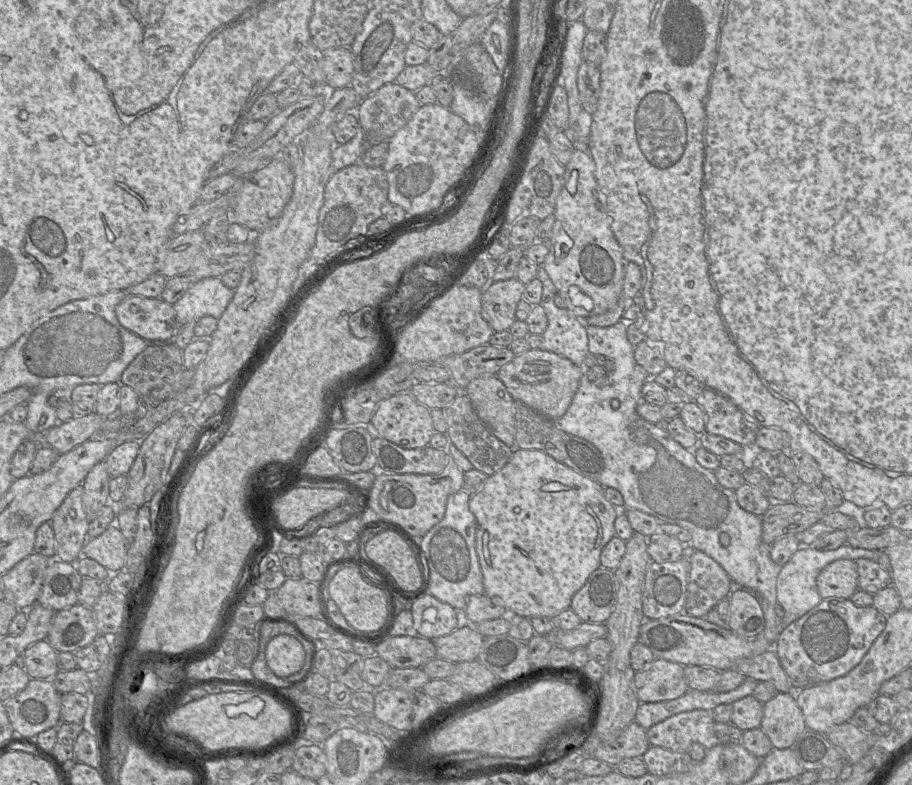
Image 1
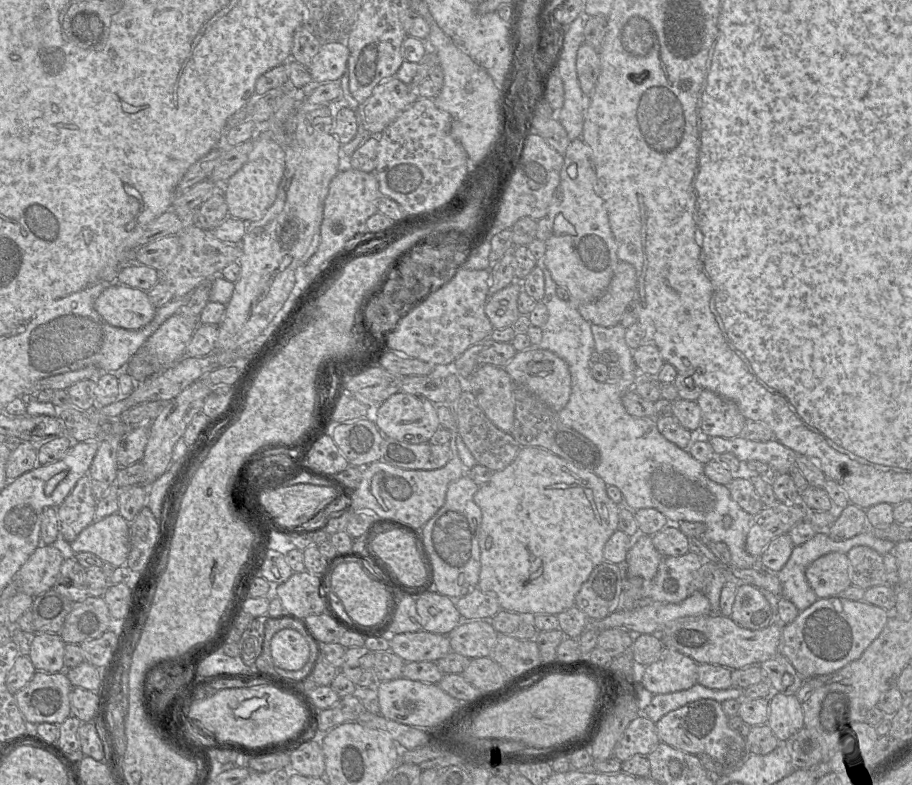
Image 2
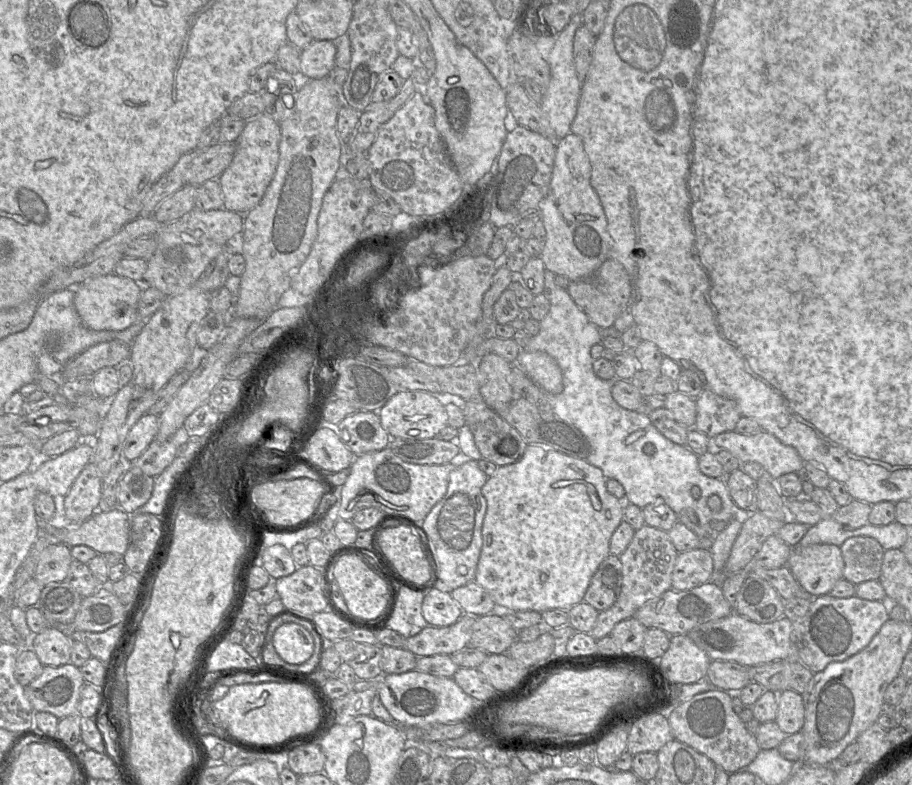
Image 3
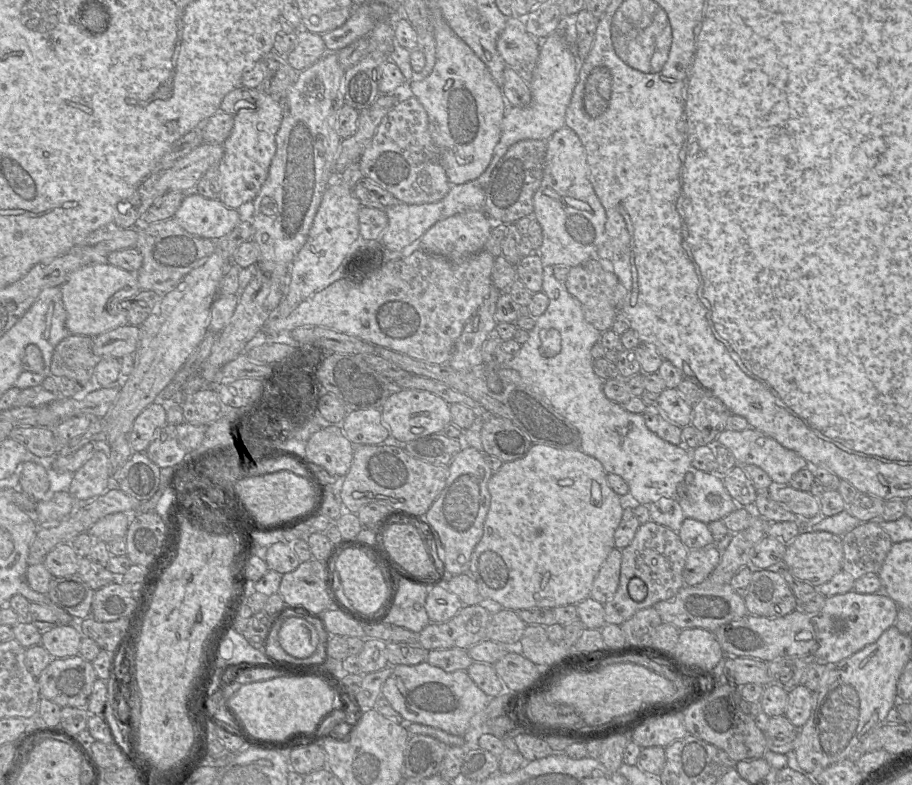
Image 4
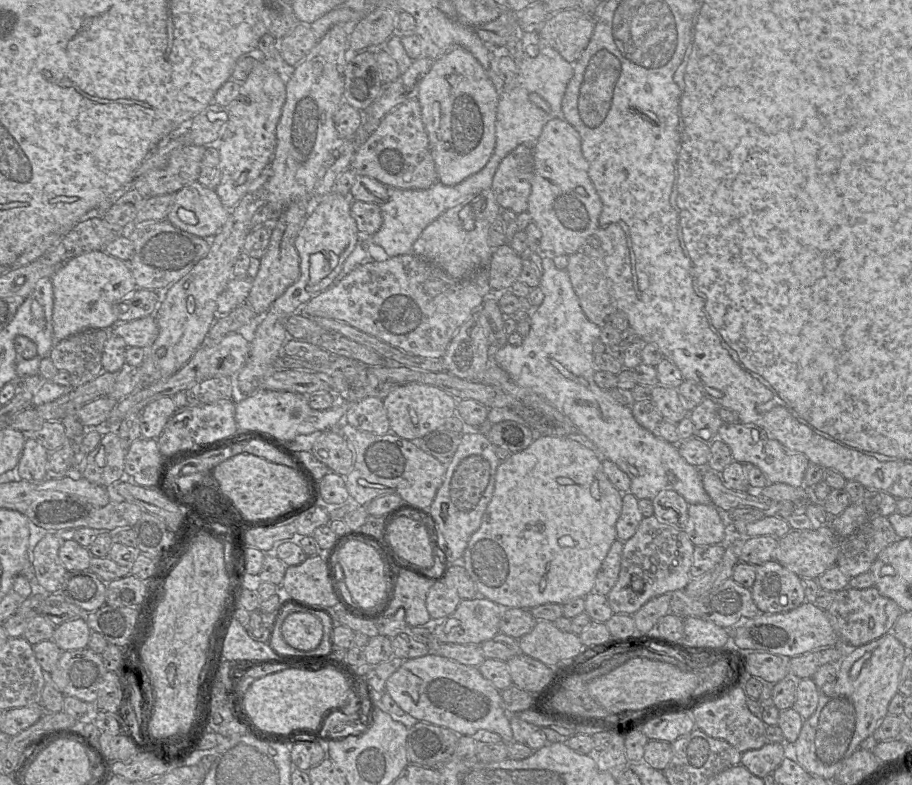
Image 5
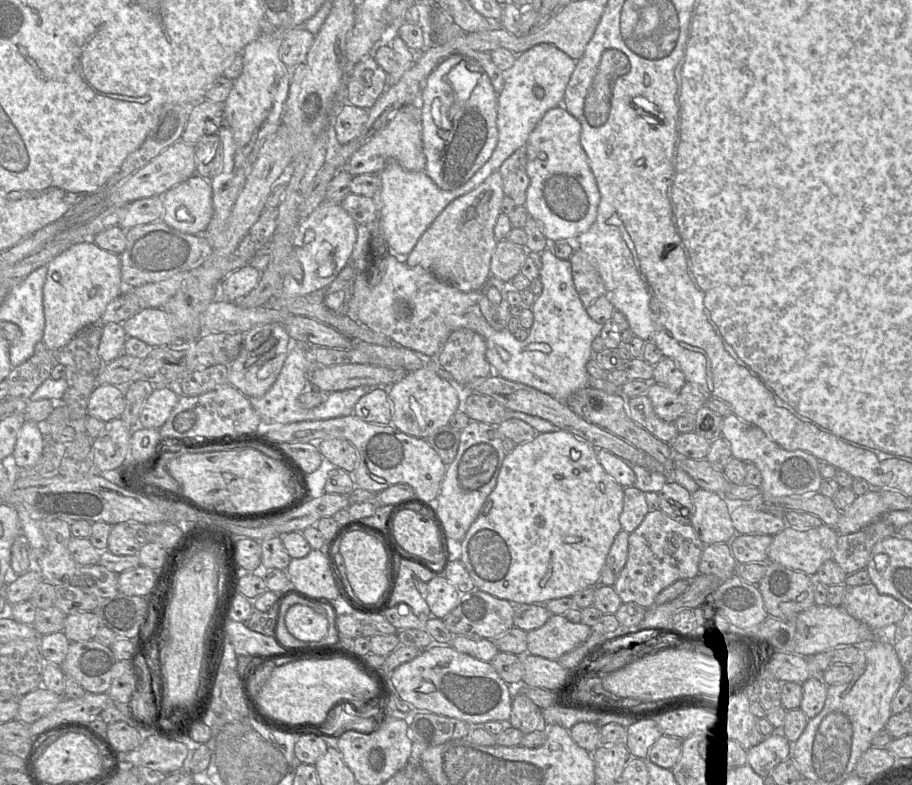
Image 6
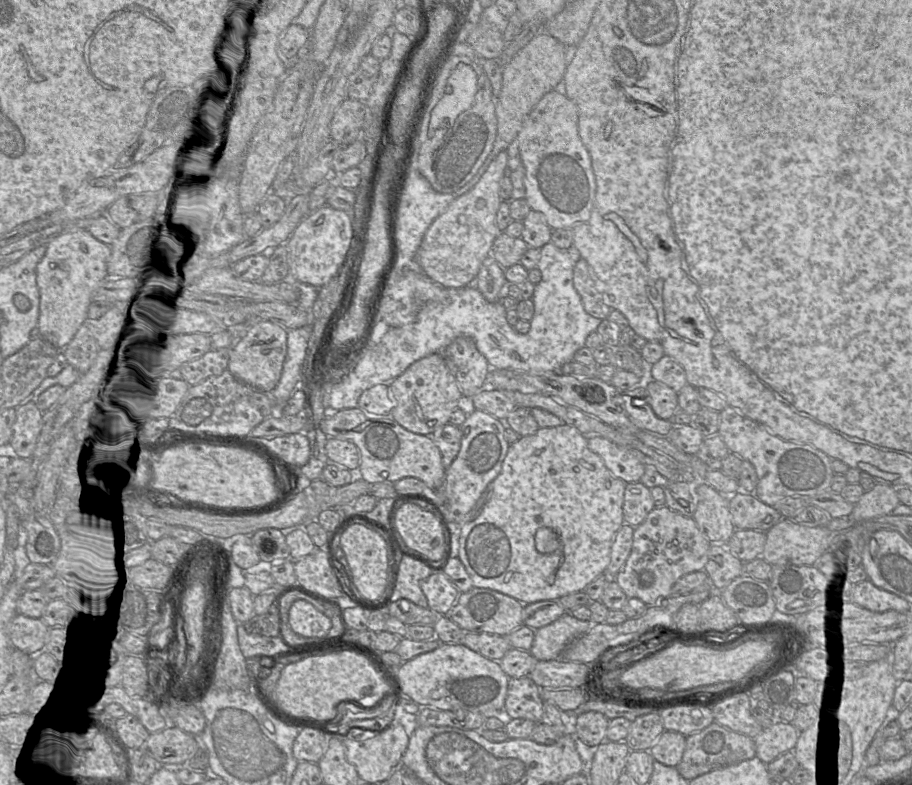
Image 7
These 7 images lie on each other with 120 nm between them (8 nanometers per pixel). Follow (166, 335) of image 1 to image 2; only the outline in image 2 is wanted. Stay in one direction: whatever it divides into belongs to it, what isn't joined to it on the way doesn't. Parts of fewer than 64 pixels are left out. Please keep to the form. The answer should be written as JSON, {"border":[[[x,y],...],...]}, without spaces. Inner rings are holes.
{"border":[[[111,283],[95,300],[94,308],[111,326],[139,330],[149,324],[156,313],[148,292]]]}

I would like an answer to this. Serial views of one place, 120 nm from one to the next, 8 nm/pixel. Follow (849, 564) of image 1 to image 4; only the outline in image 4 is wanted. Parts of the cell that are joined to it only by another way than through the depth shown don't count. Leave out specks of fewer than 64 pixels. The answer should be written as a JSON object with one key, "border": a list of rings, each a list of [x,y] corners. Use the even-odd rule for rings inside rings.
{"border":[[[801,531],[786,544],[783,566],[818,589],[842,570],[842,537],[826,531]]]}

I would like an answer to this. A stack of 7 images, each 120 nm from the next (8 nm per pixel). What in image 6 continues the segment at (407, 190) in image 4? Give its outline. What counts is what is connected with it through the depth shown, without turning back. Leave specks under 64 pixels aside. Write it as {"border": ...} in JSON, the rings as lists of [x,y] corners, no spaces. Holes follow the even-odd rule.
{"border":[[[408,104],[398,109],[388,123],[348,160],[344,169],[352,176],[379,174],[390,162],[397,162],[407,171],[424,171],[426,157],[422,141],[422,112],[420,104]]]}

